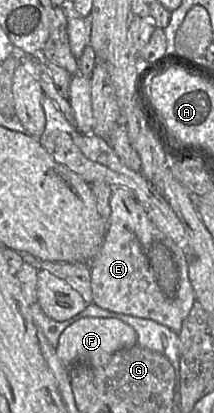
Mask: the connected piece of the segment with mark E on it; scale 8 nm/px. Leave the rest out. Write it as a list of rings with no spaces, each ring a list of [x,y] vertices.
[[[113,187],[110,209],[102,246],[90,262],[92,303],[112,312],[152,319],[178,333],[196,302],[195,291],[189,278],[186,253],[157,227],[129,189]]]

